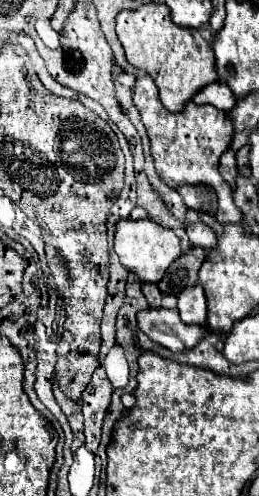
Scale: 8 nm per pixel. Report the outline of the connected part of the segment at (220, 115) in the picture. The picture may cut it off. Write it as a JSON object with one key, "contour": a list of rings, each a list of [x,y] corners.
{"contour":[[[141,75],[133,89],[133,101],[141,113],[141,119],[145,123],[149,141],[151,141],[151,155],[155,161],[155,169],[159,177],[173,189],[181,185],[211,185],[217,191],[218,209],[216,211],[217,221],[227,223],[239,223],[243,225],[243,215],[237,209],[229,185],[221,179],[217,165],[221,153],[231,145],[233,141],[233,123],[227,111],[221,111],[213,105],[195,105],[193,101],[185,103],[183,111],[171,113],[167,111],[157,95],[157,87],[149,75]]]}

